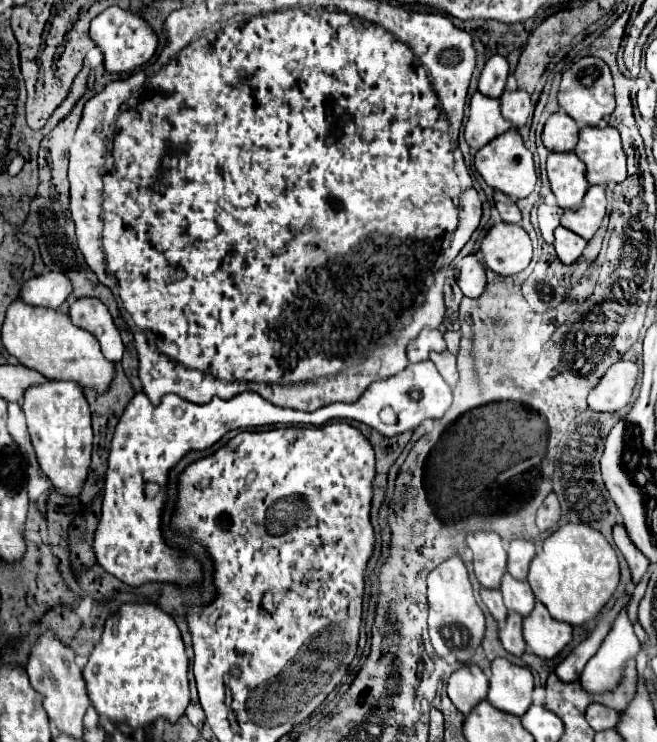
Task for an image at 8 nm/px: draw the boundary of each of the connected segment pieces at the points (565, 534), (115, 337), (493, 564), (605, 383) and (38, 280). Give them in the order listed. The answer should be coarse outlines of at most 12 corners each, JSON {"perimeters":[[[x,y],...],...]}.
{"perimeters":[[[564,525],[528,583],[556,621],[582,625],[618,587],[616,551]],[[98,299],[70,307],[74,325],[98,339],[108,361],[122,359],[124,345],[112,315]],[[494,531],[466,537],[482,587],[498,589],[506,573],[506,549]],[[620,361],[588,393],[592,413],[608,417],[606,437],[640,380],[636,363]],[[50,271],[28,279],[18,299],[26,305],[60,309],[72,285]]]}

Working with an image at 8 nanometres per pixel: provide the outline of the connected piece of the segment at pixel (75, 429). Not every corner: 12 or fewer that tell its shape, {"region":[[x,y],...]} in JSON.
{"region":[[78,383],[26,391],[22,411],[42,473],[78,497],[92,425]]}

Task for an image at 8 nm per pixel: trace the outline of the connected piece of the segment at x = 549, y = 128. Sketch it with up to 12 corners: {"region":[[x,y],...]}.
{"region":[[564,111],[544,123],[542,143],[556,153],[574,151],[578,123]]}

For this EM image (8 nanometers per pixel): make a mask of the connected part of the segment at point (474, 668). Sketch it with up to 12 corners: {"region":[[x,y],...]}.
{"region":[[478,665],[450,675],[448,697],[464,715],[486,699]]}

